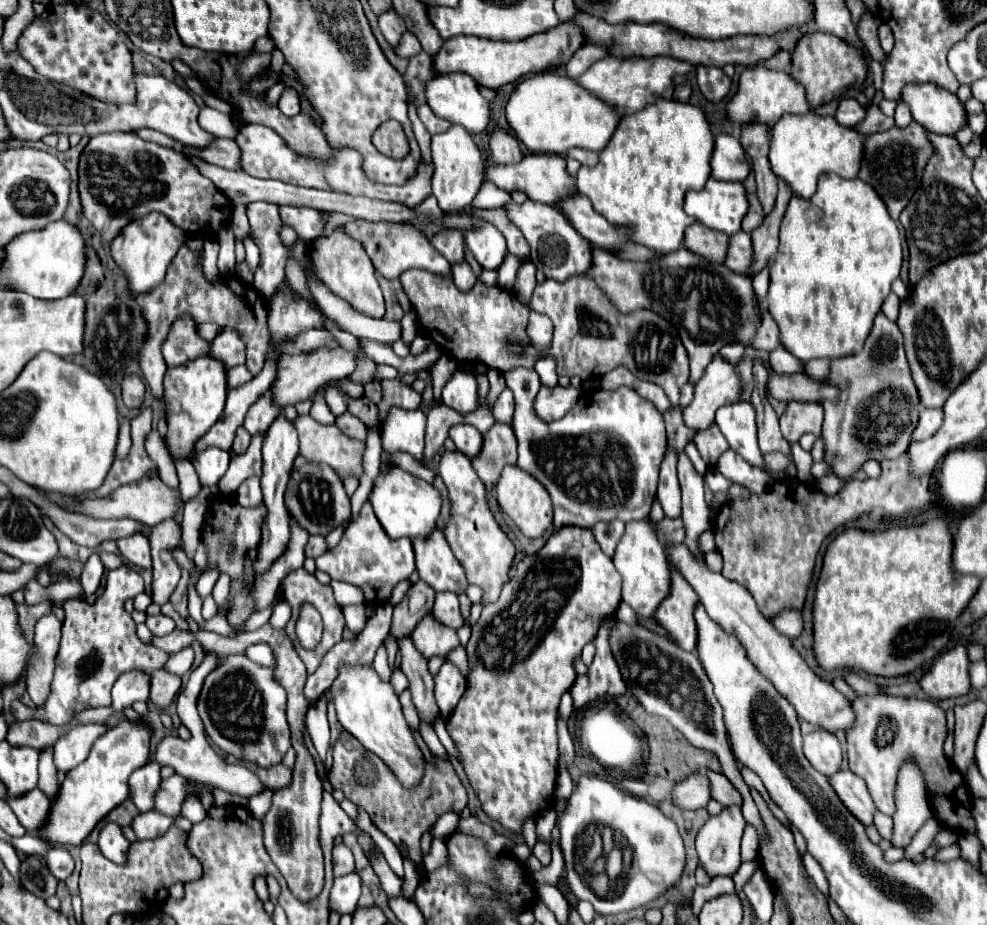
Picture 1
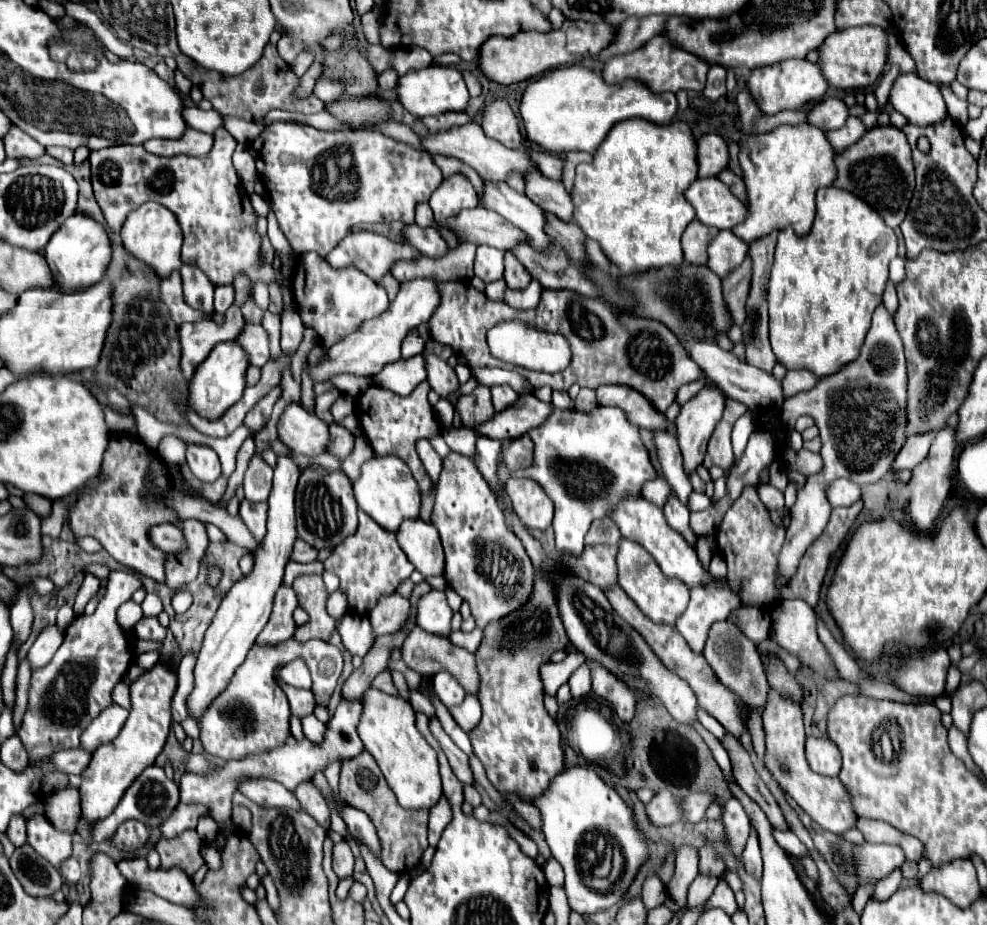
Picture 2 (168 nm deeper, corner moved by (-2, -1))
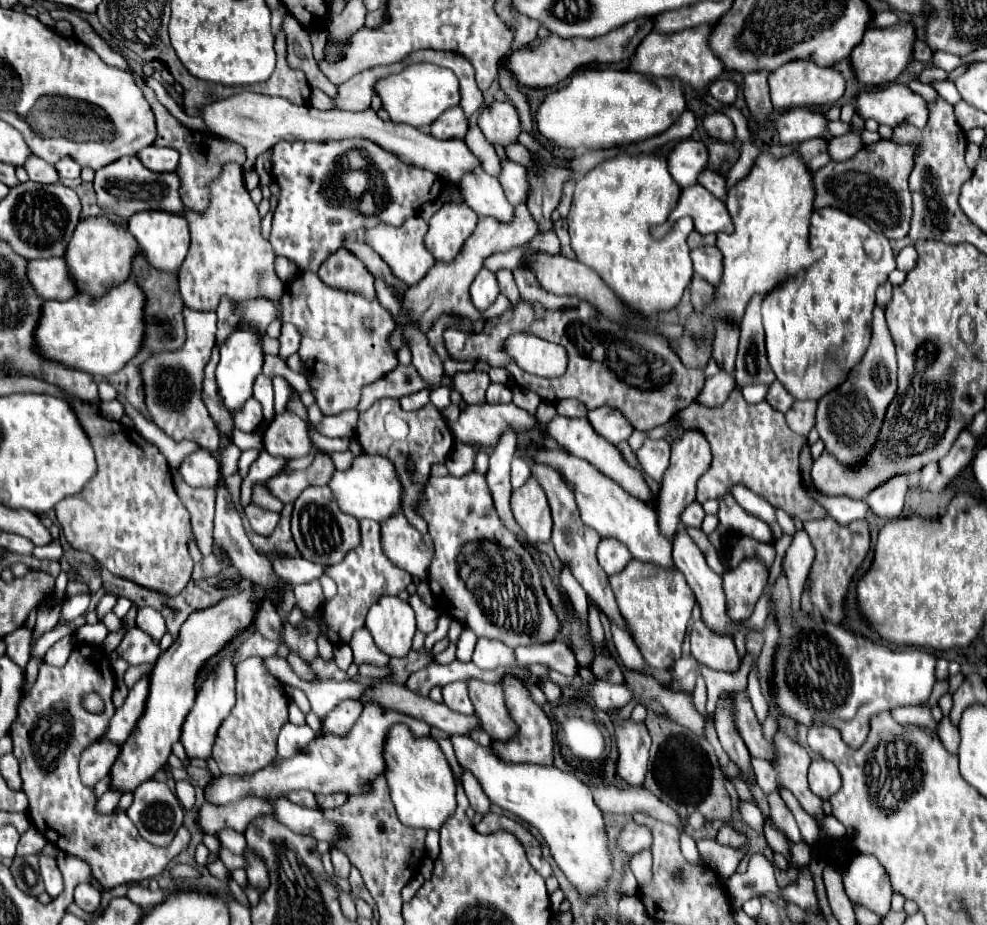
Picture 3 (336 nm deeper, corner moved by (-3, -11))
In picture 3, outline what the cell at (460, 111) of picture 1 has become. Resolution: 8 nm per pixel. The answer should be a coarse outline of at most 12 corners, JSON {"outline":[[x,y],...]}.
{"outline":[[409,65],[375,83],[391,121],[417,129],[459,105],[453,71]]}

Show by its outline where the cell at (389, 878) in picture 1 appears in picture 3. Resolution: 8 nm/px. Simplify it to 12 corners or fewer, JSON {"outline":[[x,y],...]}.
{"outline":[[289,793],[287,799],[297,805],[319,809],[313,793]]}

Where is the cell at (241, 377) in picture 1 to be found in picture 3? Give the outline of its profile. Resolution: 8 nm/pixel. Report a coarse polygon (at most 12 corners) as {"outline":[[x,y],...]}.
{"outline":[[269,377],[255,379],[253,397],[263,405],[269,423],[273,411],[273,387]]}

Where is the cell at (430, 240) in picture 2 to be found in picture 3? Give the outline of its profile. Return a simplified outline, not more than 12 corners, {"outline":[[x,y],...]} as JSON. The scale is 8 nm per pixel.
{"outline":[[427,223],[369,229],[371,245],[411,287],[435,265]]}

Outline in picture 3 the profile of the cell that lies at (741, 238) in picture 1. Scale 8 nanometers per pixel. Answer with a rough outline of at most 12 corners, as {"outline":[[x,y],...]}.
{"outline":[[717,247],[691,251],[693,269],[717,285],[723,273],[723,253]]}

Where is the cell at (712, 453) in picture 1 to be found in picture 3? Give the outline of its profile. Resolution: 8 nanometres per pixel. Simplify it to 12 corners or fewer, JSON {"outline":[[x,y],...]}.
{"outline":[[733,389],[681,409],[713,451],[699,503],[743,483],[803,523],[827,517],[805,493],[807,439],[767,401]]}

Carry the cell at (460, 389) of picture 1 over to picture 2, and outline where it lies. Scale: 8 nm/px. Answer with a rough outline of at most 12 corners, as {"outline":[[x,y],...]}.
{"outline":[[424,353],[430,387],[446,397],[460,385],[454,369]]}

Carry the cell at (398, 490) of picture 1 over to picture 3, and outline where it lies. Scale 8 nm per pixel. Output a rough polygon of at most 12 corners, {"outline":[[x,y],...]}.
{"outline":[[361,453],[337,471],[339,507],[383,523],[403,513],[403,485],[387,457]]}

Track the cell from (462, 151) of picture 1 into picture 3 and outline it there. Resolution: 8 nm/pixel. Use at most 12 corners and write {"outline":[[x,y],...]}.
{"outline":[[465,201],[445,203],[429,221],[427,249],[451,261],[475,231]]}

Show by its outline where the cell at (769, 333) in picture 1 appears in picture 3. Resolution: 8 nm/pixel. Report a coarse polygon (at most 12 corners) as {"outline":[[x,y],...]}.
{"outline":[[719,371],[707,379],[697,401],[723,405],[735,389],[735,373]]}

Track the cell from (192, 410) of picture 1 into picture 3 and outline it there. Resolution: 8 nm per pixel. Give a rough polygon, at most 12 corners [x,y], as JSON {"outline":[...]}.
{"outline":[[251,329],[221,345],[219,397],[235,415],[253,395],[263,351]]}

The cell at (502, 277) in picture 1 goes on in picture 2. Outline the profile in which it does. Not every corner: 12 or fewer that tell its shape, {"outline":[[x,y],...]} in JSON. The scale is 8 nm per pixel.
{"outline":[[504,279],[488,283],[484,293],[492,301],[502,301]]}

